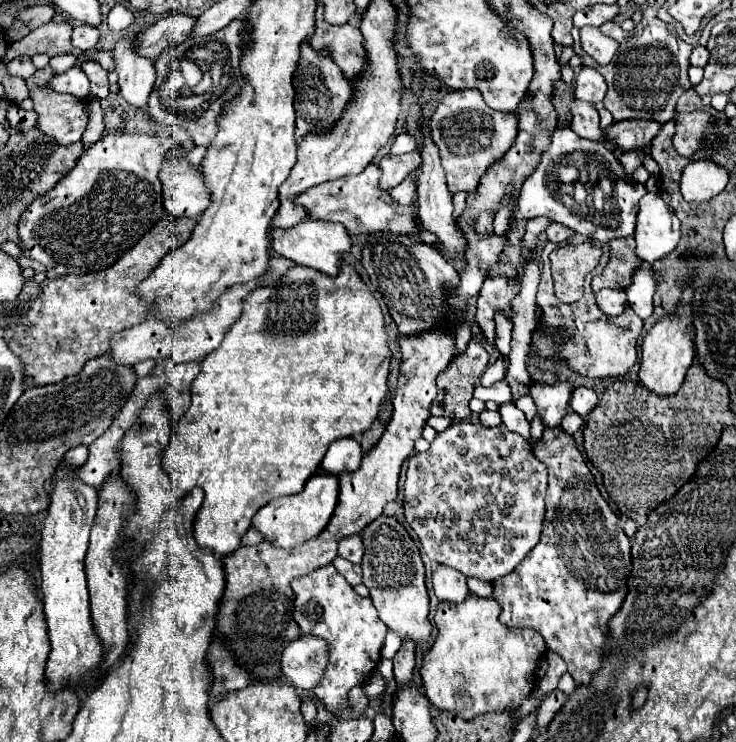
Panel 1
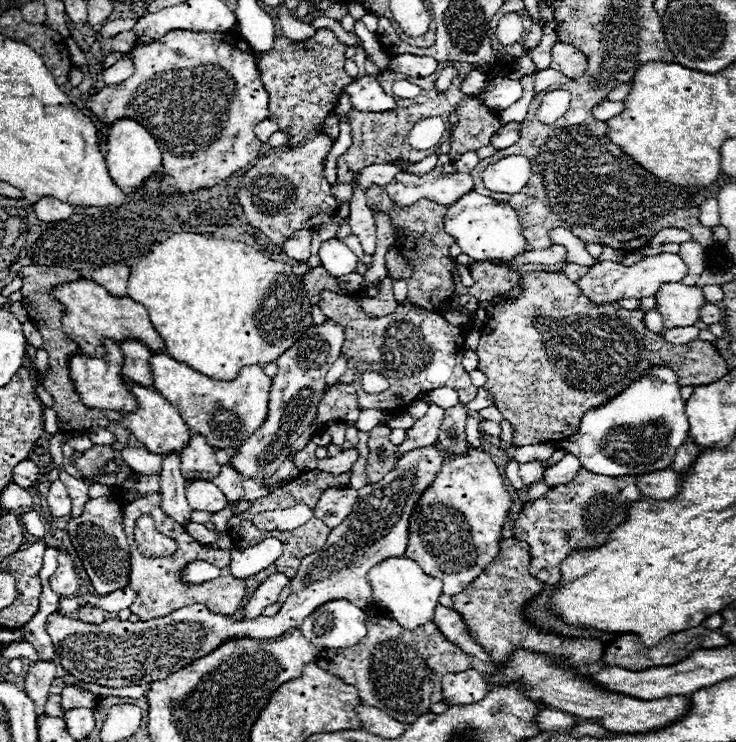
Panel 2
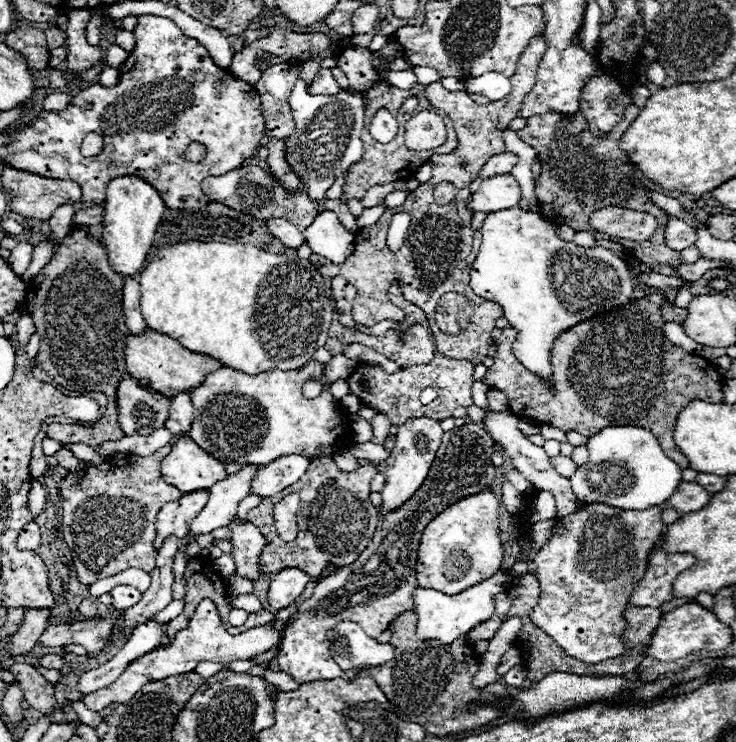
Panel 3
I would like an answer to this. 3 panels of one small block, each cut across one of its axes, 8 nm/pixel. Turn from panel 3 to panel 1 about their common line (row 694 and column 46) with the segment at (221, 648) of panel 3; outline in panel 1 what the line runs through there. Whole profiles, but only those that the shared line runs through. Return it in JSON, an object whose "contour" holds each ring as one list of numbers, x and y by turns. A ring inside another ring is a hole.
{"contour":[[48,86,32,88,30,98,38,112,38,128,44,134,54,136,62,146,74,144,82,138,88,124,82,100,70,94,56,94,54,90,48,90]]}

